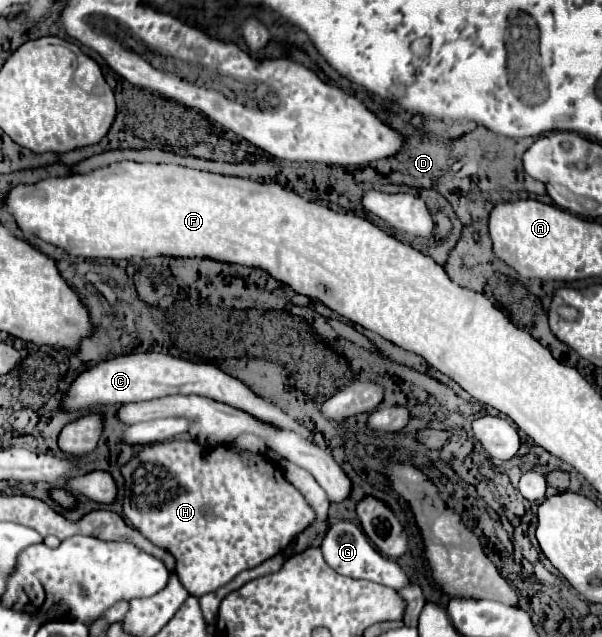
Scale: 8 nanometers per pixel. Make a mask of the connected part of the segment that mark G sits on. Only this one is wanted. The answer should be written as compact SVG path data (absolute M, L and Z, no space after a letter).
M338 521L336 525L330 527L330 531L326 533L326 539L322 541L322 555L324 555L324 561L336 571L336 573L342 573L346 577L354 577L354 579L366 579L366 581L374 581L374 583L380 583L380 585L386 585L386 587L392 587L392 589L402 589L408 585L408 577L406 573L402 571L402 567L384 557L370 541L368 537L364 535L364 531L360 527L356 527L354 523L350 521Z

